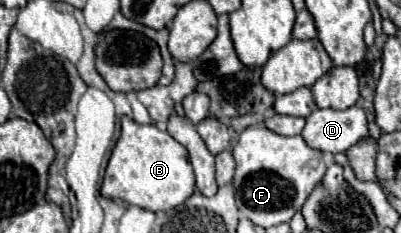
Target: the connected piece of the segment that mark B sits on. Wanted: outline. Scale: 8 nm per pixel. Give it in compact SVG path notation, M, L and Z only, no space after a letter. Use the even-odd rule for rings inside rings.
M122 118L122 134L112 150L100 194L110 200L122 200L130 206L140 206L150 212L166 212L180 206L194 194L194 172L188 162L188 152L168 132L158 130L154 124L142 126L132 118Z

